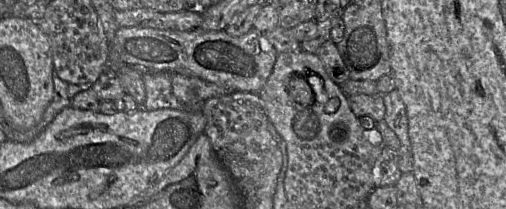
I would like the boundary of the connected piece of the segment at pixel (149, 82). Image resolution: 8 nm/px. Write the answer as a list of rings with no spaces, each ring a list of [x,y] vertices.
[[[144,71],[142,80],[146,91],[144,109],[148,111],[161,108],[181,111],[201,110],[201,106],[187,106],[178,101],[172,92],[171,73]]]

